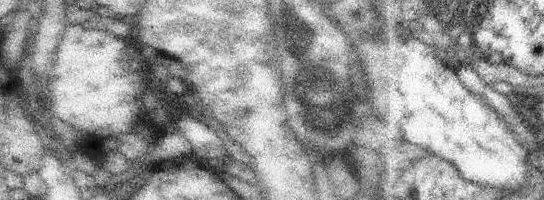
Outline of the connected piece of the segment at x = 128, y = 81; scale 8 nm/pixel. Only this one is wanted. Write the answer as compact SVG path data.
M70 25L56 49L52 69L55 79L51 85L57 101L55 113L81 135L105 141L106 150L101 157L95 157L100 165L107 153L117 152L122 135L136 131L143 123L145 83L141 80L140 70L131 70L132 61L125 52L126 47L123 39L108 31Z

